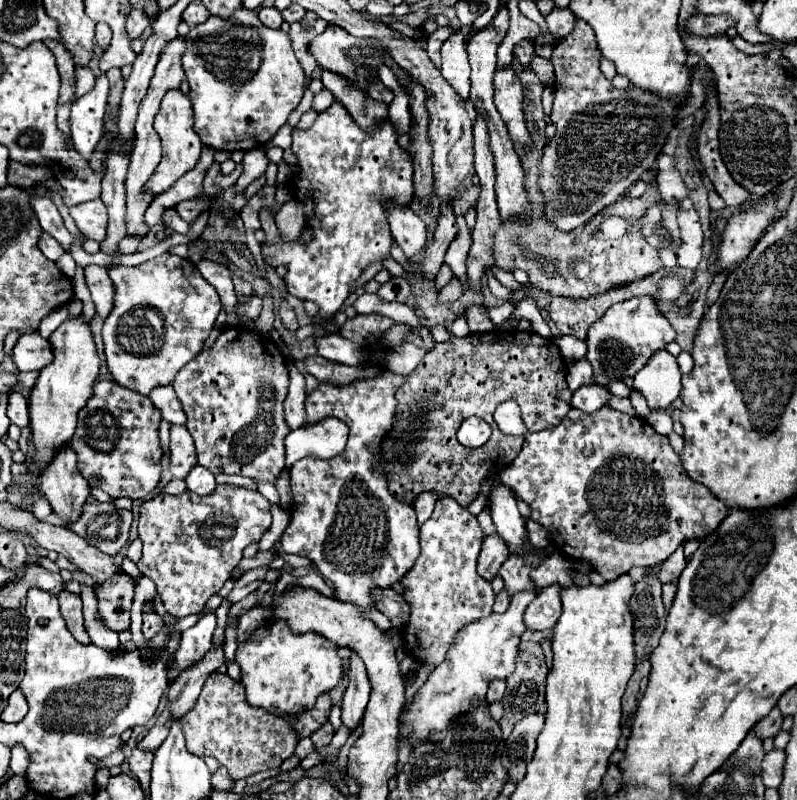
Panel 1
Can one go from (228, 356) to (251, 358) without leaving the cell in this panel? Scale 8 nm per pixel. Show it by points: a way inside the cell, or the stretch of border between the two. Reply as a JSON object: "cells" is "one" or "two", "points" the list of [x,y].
{"cells":"one","points":[[240,360]]}

